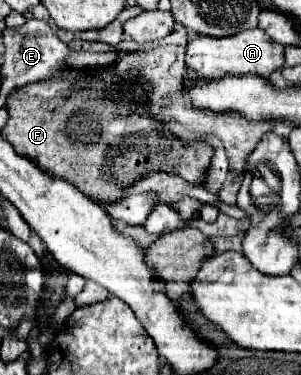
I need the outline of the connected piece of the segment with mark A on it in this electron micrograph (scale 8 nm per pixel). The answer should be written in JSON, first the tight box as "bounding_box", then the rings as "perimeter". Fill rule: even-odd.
{"bounding_box":[185,30,283,78],"perimeter":[[[245,30],[235,36],[227,38],[213,38],[213,36],[197,36],[187,44],[185,50],[185,66],[197,74],[199,78],[221,78],[225,74],[243,76],[255,74],[261,78],[269,78],[269,74],[283,66],[283,46],[273,42],[265,36],[263,30]]]}

